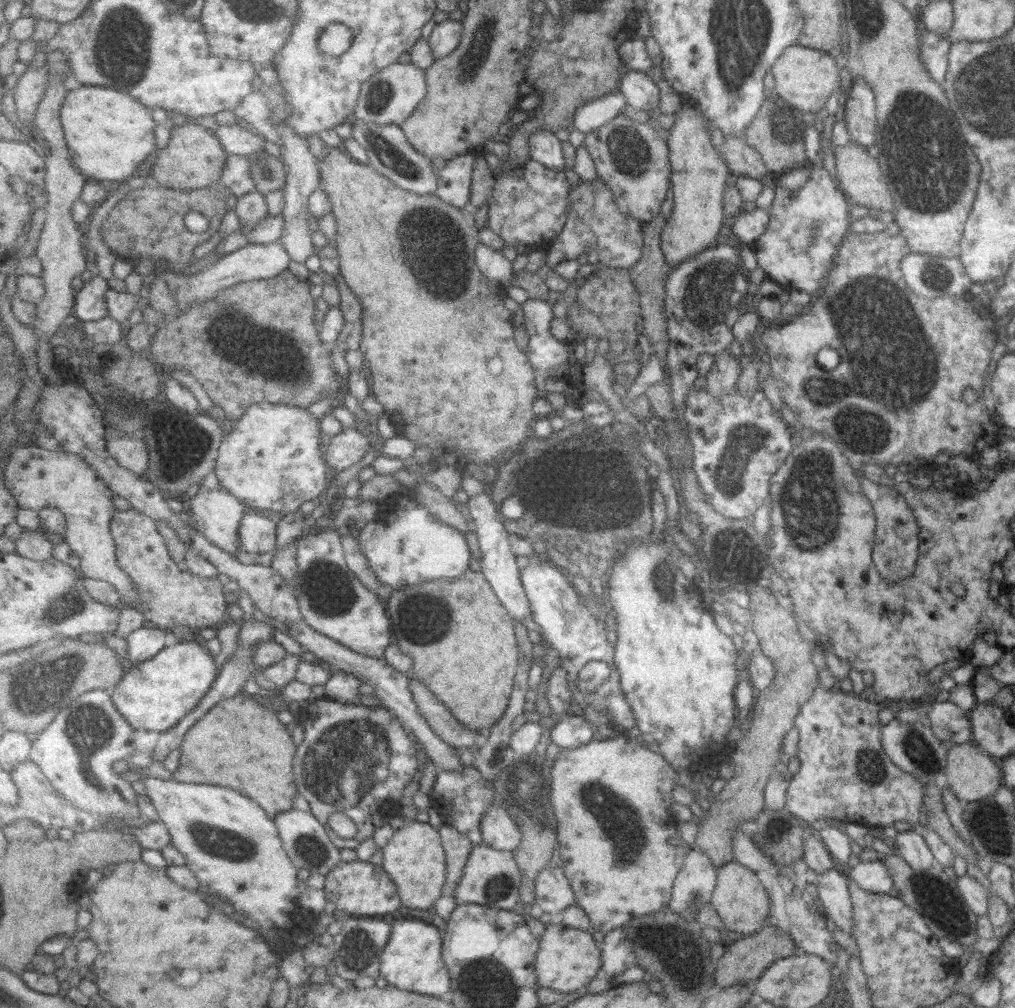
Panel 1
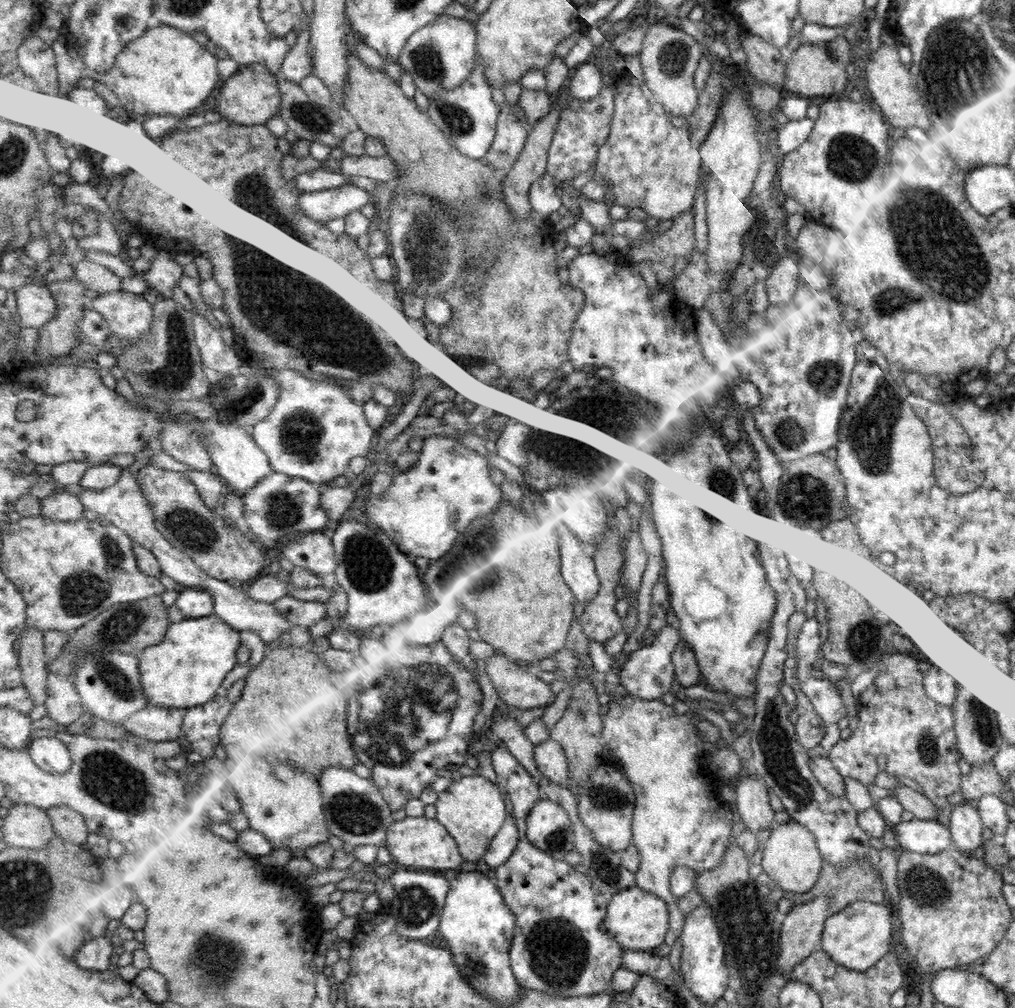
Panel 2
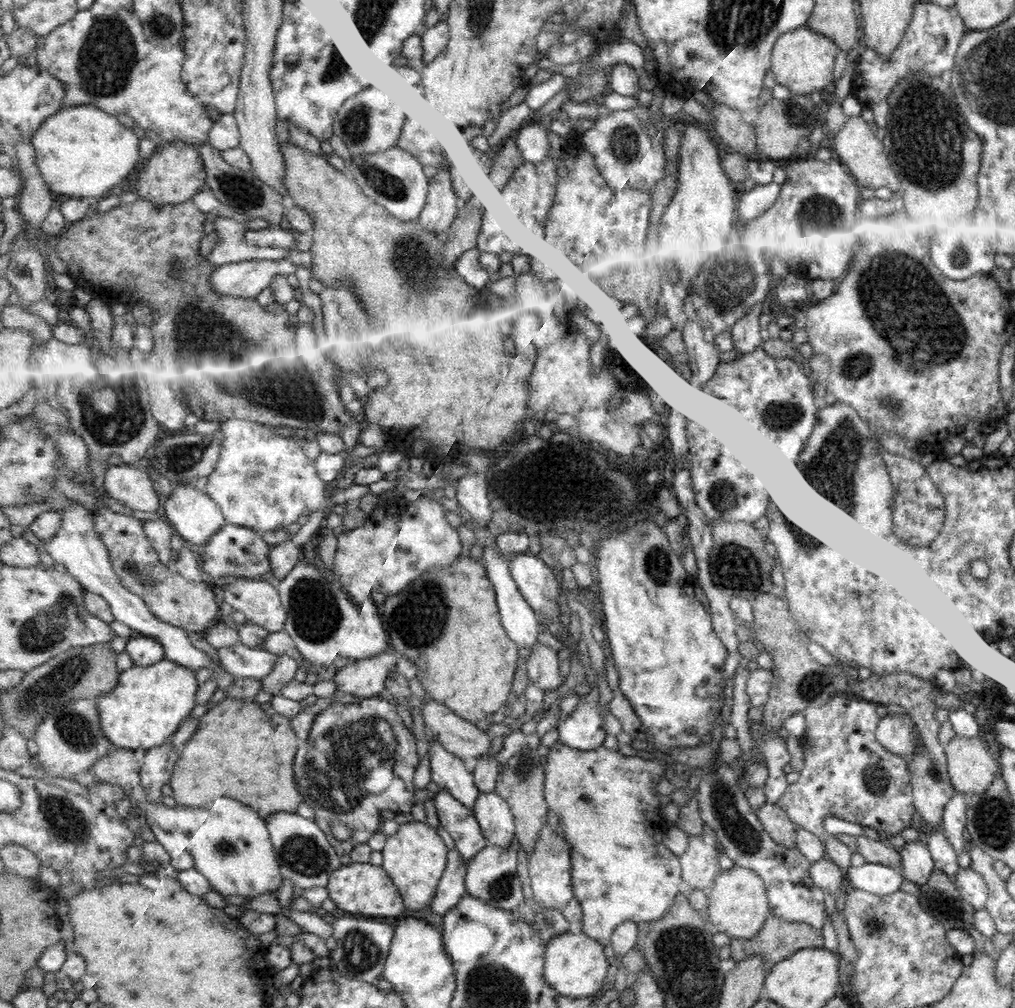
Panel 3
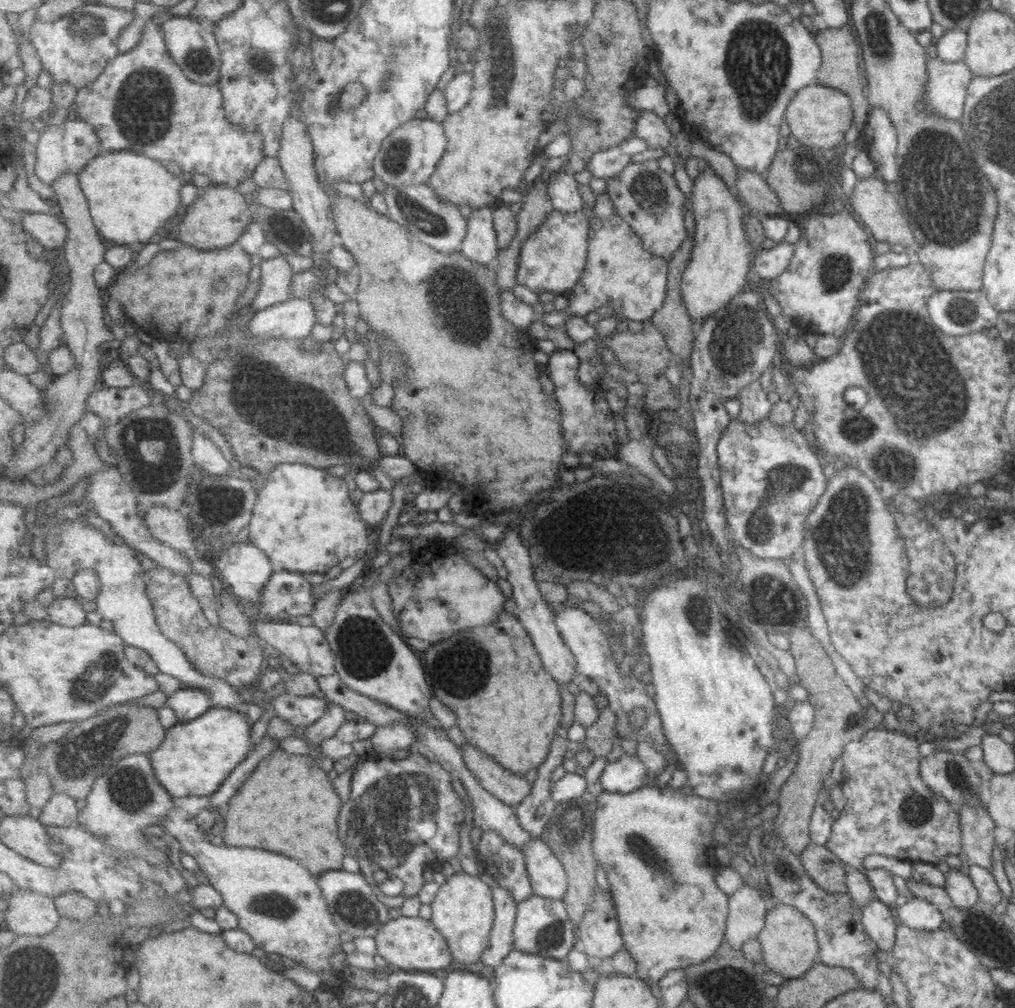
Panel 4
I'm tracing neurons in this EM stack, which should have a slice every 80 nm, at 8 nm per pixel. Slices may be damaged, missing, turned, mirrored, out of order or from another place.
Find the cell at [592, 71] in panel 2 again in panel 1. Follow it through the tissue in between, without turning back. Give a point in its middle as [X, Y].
[547, 149]

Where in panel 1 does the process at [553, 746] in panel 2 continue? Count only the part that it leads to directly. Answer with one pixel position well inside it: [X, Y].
[500, 831]

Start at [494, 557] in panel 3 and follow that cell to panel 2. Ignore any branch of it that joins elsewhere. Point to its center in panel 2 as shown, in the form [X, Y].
[579, 566]

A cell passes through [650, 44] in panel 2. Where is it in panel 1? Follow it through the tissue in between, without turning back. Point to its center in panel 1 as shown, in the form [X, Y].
[633, 158]

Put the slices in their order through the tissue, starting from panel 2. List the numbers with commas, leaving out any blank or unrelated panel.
2, 3, 4, 1

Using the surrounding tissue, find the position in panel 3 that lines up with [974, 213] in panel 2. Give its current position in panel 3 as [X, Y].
[946, 277]

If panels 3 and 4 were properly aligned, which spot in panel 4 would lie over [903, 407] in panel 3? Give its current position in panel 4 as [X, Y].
[909, 466]

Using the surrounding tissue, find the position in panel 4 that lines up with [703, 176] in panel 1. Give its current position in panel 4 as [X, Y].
[725, 219]

